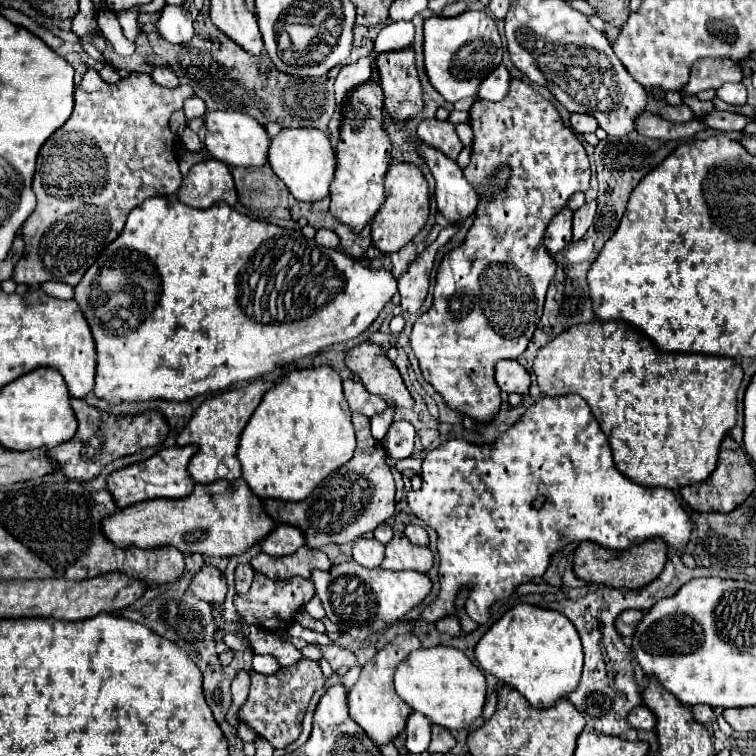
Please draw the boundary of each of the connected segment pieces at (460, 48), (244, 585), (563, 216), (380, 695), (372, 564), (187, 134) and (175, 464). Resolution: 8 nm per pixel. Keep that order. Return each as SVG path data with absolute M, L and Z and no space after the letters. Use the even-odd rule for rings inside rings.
M466 10L460 16L430 16L424 20L424 64L432 86L448 100L476 96L478 84L502 62L502 42L496 22L486 12Z
M240 564L236 568L236 592L238 594L234 596L234 606L236 606L238 614L246 622L256 624L262 630L270 630L270 632L288 630L290 624L296 618L304 628L310 628L310 630L316 630L316 632L326 632L326 628L324 628L324 624L320 620L314 620L312 616L306 616L306 614L298 614L314 598L314 584L312 584L312 580L290 578L290 580L276 582L276 580L266 578L260 572L256 572L256 576L254 576L254 568L250 564ZM250 584L252 584L252 588L250 588ZM244 592L248 592L248 594L244 594Z
M564 208L560 210L548 224L544 234L544 246L554 256L560 250L564 250L572 240L572 210Z
M400 634L396 636L390 644L386 644L370 662L364 664L358 682L352 686L350 694L348 694L348 708L350 714L354 718L354 722L380 746L386 742L392 742L406 726L408 716L412 714L412 708L402 702L394 690L392 684L392 676L394 676L394 668L416 648L420 648L420 640L414 634Z
M360 538L352 546L354 560L366 568L378 568L384 560L384 544L374 538Z
M188 127L185 128L181 139L184 147L190 152L199 152L202 149L198 135Z
M172 446L162 452L156 452L152 458L142 460L138 464L124 466L120 470L114 470L106 480L108 480L108 490L114 496L114 502L118 508L128 508L136 502L142 500L152 500L152 498L184 498L192 492L194 480L190 478L186 466L188 460L196 454L196 446Z

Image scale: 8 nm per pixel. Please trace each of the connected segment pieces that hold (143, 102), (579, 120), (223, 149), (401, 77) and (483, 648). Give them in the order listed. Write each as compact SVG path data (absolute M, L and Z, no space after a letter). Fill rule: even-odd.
M88 70L82 78L82 82L78 84L76 92L74 92L74 112L72 116L66 120L66 124L62 128L58 128L42 146L40 154L38 154L38 162L36 162L36 176L34 176L34 192L38 196L38 206L34 208L34 212L28 216L28 220L24 222L22 226L22 238L26 242L26 250L24 250L24 258L18 260L18 264L14 266L14 280L18 284L42 284L46 280L58 280L58 282L66 282L70 286L76 286L84 272L96 262L96 258L100 256L100 252L122 232L124 228L124 222L126 222L126 216L132 208L140 206L146 198L152 198L152 196L176 196L180 185L182 184L182 176L180 176L180 170L178 170L178 160L174 156L174 134L170 132L170 126L168 126L168 120L170 116L176 112L176 110L182 110L184 106L184 100L186 98L192 98L194 94L194 88L192 86L178 86L174 90L170 88L164 88L156 82L152 82L152 76L150 74L138 74L138 72L132 72L130 78L126 80L120 80L118 84L106 84L98 78L98 72L96 70Z
M570 114L568 124L570 124L570 128L574 128L580 134L584 134L584 132L596 132L596 128L598 128L598 122L590 114Z
M208 112L206 114L206 148L212 154L214 160L220 160L228 166L262 166L268 162L268 148L270 148L270 136L266 134L264 126L256 122L252 116L244 112Z
M414 50L386 52L376 58L384 88L384 112L394 124L404 124L424 108L424 88L418 78Z
M518 604L480 638L476 644L476 660L480 668L500 682L514 686L534 708L550 708L558 698L566 698L578 686L582 674L582 644L576 628L564 614L532 604Z

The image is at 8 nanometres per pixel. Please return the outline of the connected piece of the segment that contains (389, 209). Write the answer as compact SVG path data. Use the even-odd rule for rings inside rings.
M394 162L386 174L384 186L386 186L386 202L372 220L372 244L384 254L392 254L398 252L402 246L406 246L408 242L412 242L414 236L426 226L430 192L422 170L416 164L408 162Z

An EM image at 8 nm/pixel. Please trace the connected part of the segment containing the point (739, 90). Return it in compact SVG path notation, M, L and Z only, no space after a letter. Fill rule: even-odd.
M736 82L736 84L724 84L716 90L718 98L728 102L728 104L734 104L734 106L740 106L740 104L746 104L746 86L742 82Z

